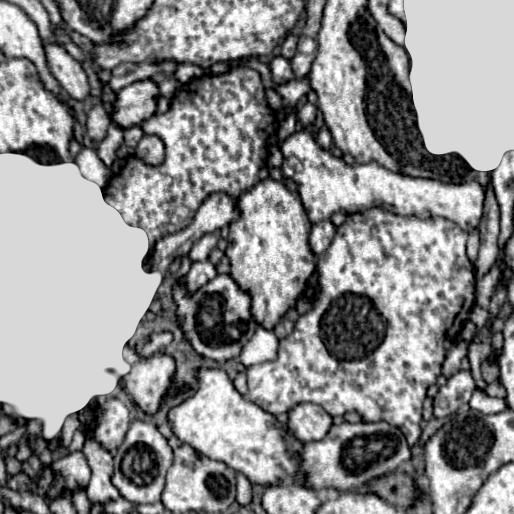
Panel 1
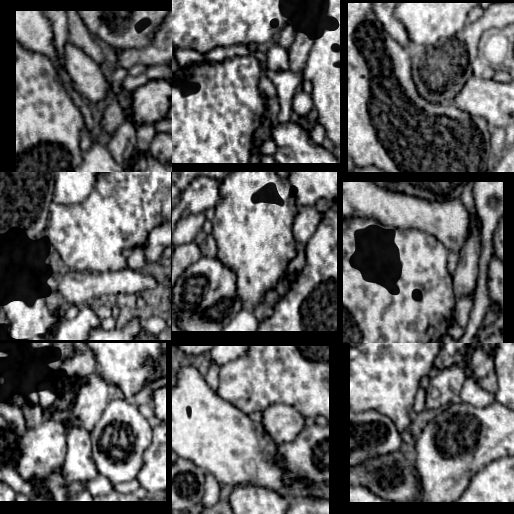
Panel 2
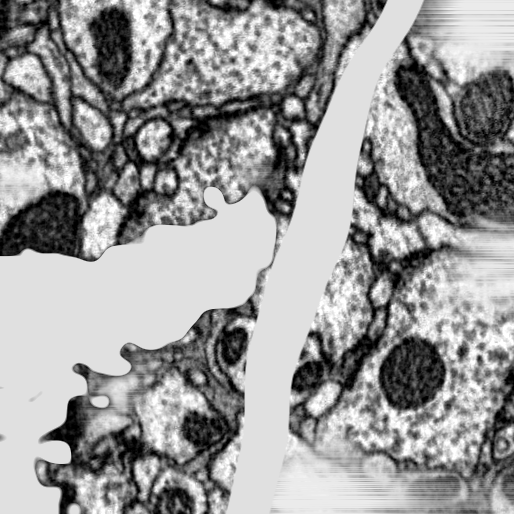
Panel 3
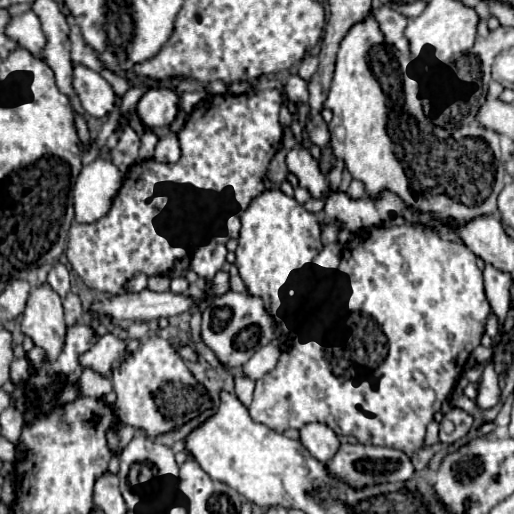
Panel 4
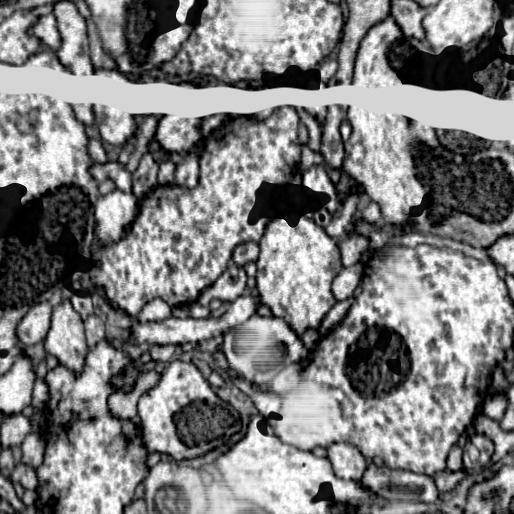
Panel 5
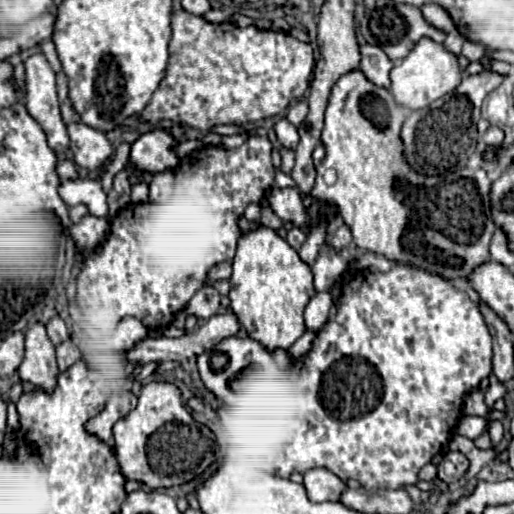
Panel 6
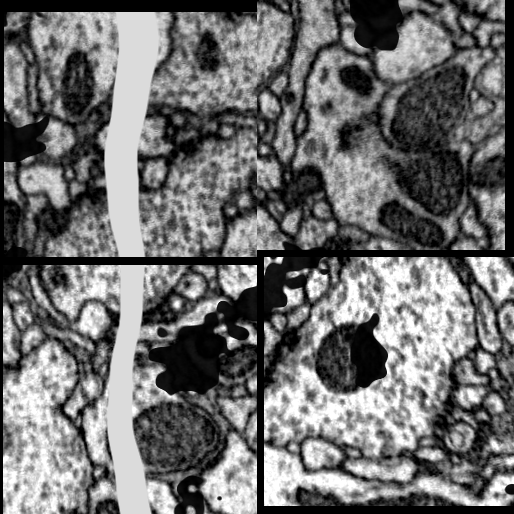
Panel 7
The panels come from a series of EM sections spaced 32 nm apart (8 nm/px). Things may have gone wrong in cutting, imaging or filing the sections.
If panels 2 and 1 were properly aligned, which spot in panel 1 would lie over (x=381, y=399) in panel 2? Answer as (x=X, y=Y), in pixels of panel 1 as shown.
(x=391, y=410)

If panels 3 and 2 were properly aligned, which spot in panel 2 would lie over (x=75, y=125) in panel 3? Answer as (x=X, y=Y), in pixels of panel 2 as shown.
(x=70, y=76)

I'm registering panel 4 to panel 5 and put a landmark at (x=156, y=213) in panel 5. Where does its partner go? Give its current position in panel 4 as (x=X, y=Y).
(x=137, y=185)

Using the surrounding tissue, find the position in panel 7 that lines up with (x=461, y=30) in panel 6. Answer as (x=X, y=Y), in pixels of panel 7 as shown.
(x=459, y=0)

